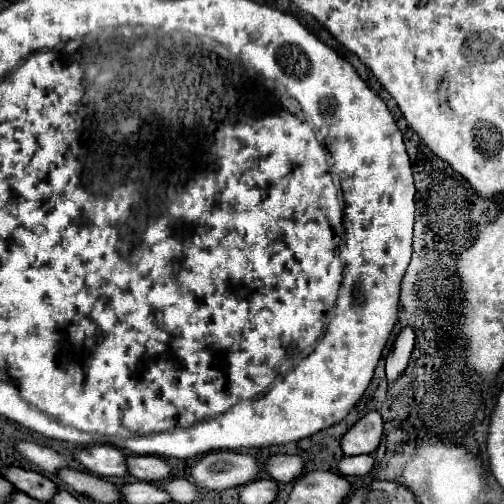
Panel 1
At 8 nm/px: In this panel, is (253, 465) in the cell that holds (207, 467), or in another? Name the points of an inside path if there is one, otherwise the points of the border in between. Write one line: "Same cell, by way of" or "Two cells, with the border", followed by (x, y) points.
Same cell, by way of (229, 458)

